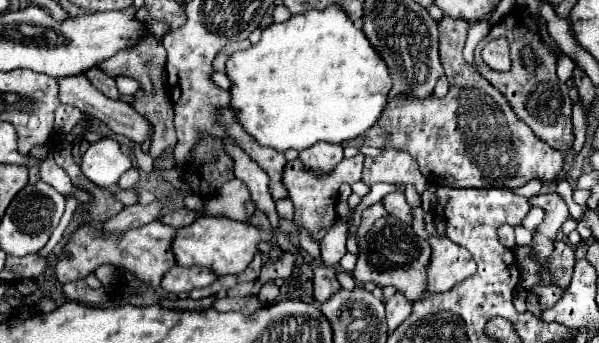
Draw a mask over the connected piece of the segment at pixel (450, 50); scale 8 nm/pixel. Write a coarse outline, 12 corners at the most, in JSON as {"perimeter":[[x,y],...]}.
{"perimeter":[[438,22],[444,98],[388,100],[362,144],[408,152],[428,184],[556,180],[564,154]]}

